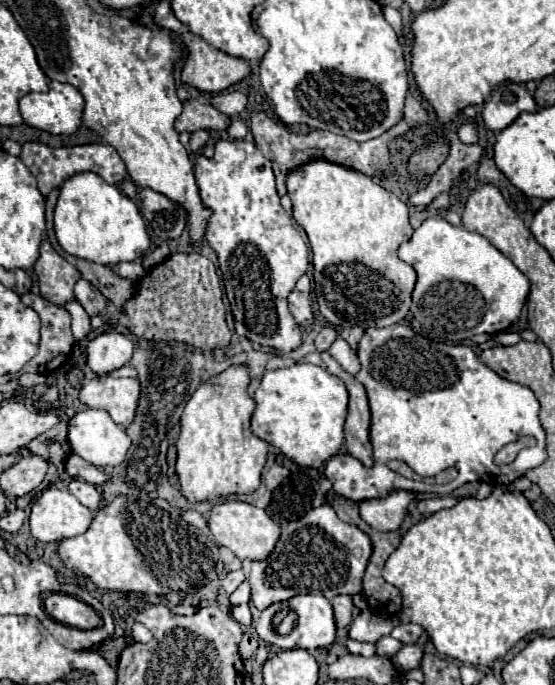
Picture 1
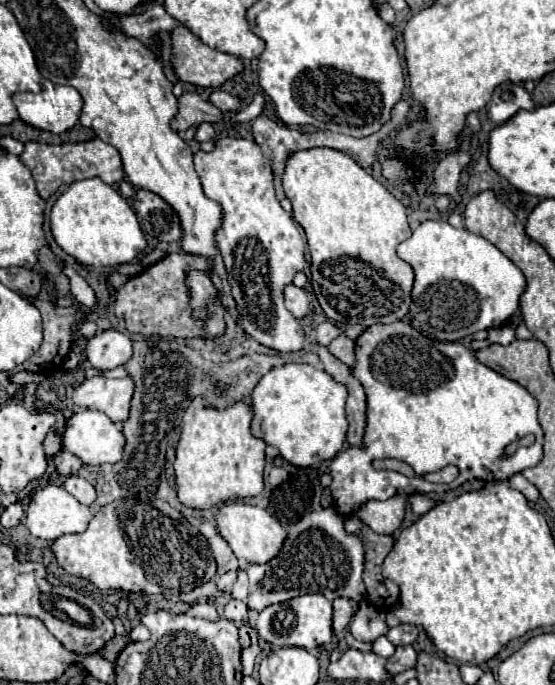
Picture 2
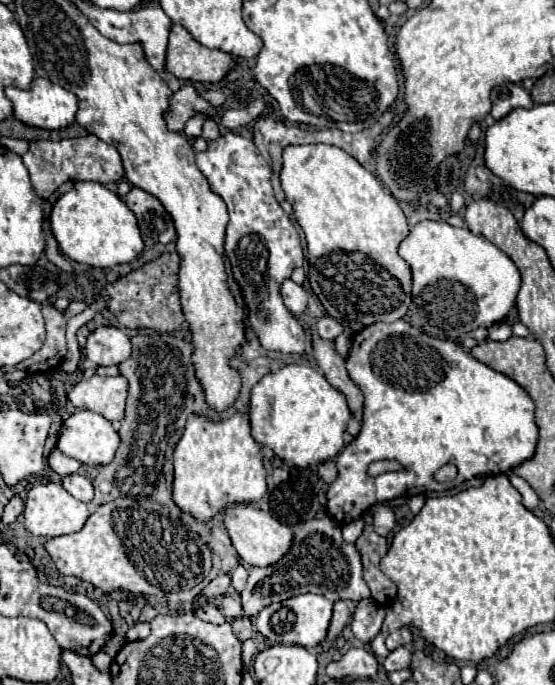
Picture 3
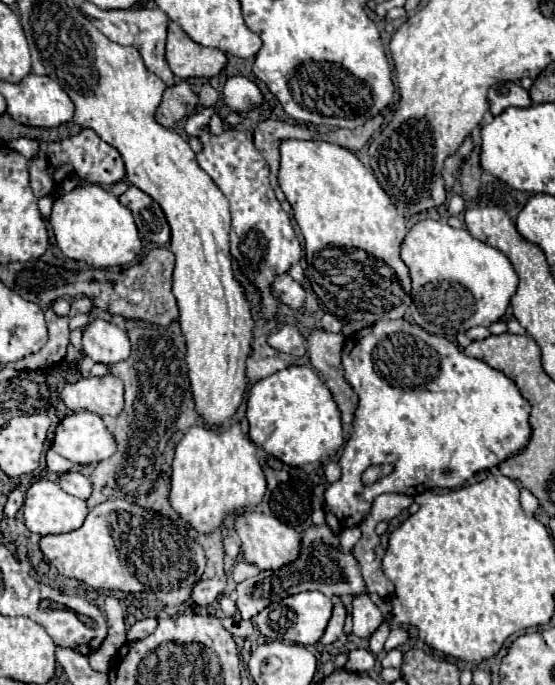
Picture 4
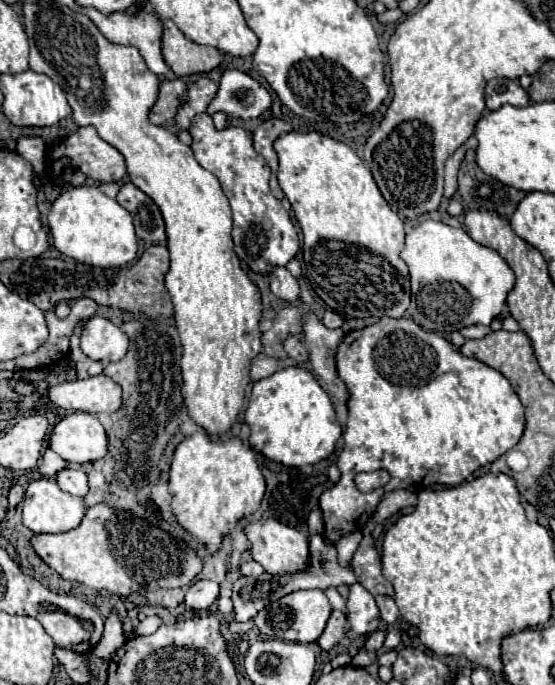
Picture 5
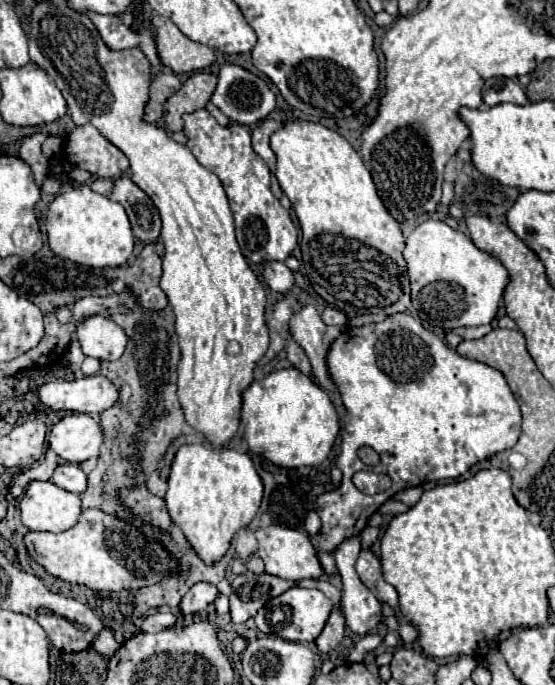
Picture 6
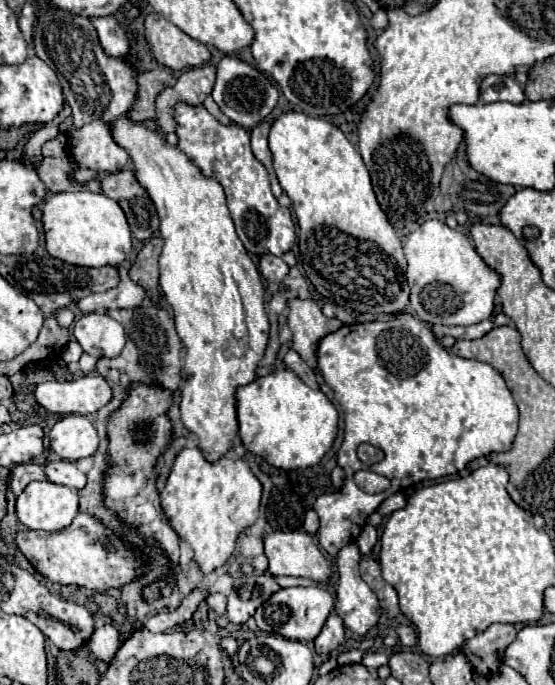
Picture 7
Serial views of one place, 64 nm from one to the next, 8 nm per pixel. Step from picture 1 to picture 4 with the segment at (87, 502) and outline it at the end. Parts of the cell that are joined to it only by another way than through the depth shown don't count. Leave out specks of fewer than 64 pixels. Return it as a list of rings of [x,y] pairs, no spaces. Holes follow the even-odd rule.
[[[66,472],[60,476],[60,488],[76,498],[88,500],[92,494],[92,482],[82,472]]]

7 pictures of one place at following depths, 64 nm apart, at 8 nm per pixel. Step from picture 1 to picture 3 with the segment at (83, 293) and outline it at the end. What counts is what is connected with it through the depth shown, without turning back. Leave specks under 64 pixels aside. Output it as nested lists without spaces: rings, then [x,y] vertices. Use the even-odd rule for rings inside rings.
[[[44,221],[44,232],[46,234],[46,256],[49,261],[56,264],[60,270],[68,272],[74,276],[74,270],[72,270],[72,264],[58,252],[58,246],[56,246],[56,240],[52,234],[52,228],[49,221]]]

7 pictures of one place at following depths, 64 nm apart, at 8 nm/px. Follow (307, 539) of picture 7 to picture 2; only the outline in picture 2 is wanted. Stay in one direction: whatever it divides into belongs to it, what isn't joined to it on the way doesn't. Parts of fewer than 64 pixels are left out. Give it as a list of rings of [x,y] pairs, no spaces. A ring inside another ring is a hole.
[[[232,502],[232,504],[224,504],[218,508],[216,530],[228,542],[228,546],[232,548],[236,558],[250,562],[250,564],[264,564],[268,560],[272,560],[272,556],[276,556],[276,552],[280,550],[280,544],[284,542],[284,536],[286,536],[286,530],[280,526],[280,522],[276,518],[272,518],[266,510],[262,510],[258,506],[242,504],[242,502]]]

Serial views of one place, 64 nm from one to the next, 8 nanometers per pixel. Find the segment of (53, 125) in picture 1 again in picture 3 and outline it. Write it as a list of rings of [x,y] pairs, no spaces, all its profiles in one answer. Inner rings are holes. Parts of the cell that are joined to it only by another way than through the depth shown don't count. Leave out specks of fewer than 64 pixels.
[[[36,78],[30,90],[6,88],[4,92],[14,104],[14,118],[28,126],[62,130],[74,122],[78,112],[78,98],[44,78]]]

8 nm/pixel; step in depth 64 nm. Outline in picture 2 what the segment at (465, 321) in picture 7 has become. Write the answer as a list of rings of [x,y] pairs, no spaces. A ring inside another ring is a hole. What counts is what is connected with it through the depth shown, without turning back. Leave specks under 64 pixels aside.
[[[426,220],[412,232],[408,240],[398,246],[398,256],[416,272],[412,290],[416,308],[412,312],[412,318],[420,322],[420,332],[432,340],[458,342],[474,332],[504,326],[506,320],[520,308],[520,296],[526,290],[526,278],[520,268],[516,268],[484,236],[472,234],[466,228],[454,228],[444,220]]]

